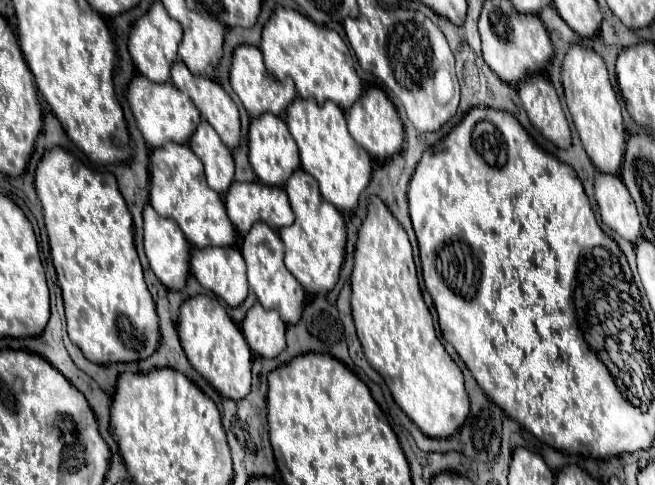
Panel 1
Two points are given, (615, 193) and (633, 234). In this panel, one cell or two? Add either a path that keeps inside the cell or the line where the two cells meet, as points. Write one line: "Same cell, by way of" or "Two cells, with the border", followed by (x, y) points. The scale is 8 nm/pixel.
Same cell, by way of (622, 226)

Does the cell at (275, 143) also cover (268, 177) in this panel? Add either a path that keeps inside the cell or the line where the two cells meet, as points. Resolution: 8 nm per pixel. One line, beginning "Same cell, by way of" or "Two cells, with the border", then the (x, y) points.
Same cell, by way of (260, 162)

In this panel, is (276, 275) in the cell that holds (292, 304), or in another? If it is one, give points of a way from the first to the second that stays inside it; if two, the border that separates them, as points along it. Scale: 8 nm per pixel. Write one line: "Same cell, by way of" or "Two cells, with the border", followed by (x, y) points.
Same cell, by way of (283, 295)

